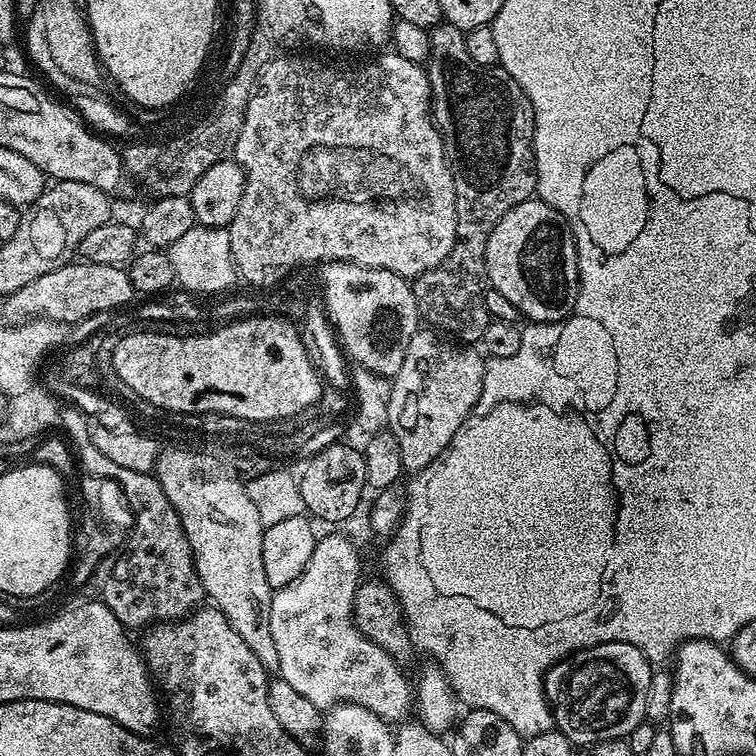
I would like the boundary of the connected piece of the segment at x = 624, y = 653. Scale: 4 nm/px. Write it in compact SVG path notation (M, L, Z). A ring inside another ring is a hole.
M606 642L559 660L551 670L544 673L544 694L552 710L555 728L566 734L572 744L587 746L607 740L624 740L637 726L645 723L654 666L651 659L648 661L644 657L644 652L643 647L634 644Z

